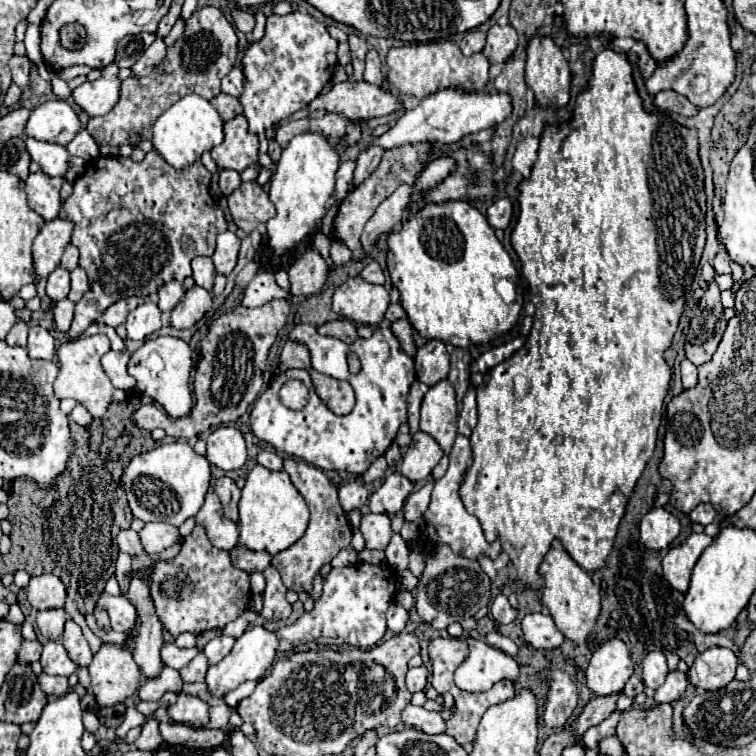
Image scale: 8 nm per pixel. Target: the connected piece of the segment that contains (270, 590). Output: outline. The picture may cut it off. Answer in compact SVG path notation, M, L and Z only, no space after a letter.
M267 568L265 572L265 580L267 580L267 588L263 592L263 610L261 610L261 616L265 620L285 620L289 618L291 614L291 604L285 600L285 584L281 580L281 574L277 574L277 570Z

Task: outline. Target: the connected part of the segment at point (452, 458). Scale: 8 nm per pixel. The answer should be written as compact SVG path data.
M457 436L451 454L449 454L449 468L445 472L445 476L441 480L435 482L433 488L433 496L431 496L431 504L425 512L425 520L427 526L421 532L421 538L431 544L431 542L441 542L441 544L449 544L453 548L453 552L465 556L465 558L479 558L481 554L487 554L489 558L497 558L501 554L501 546L499 542L489 544L485 540L485 534L481 530L479 520L473 514L467 514L461 498L459 498L459 484L463 480L465 468L471 464L471 448L469 448L469 440L465 436Z

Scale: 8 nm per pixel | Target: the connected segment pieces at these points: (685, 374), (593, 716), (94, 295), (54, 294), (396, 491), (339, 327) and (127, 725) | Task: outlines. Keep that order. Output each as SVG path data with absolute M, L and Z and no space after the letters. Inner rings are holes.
M687 358L681 362L681 378L683 378L683 388L691 390L699 382L699 372L697 366L693 366Z
M621 692L613 694L613 696L601 696L601 698L593 698L591 702L585 704L581 716L571 724L571 730L579 736L583 734L589 726L599 724L601 720L605 720L615 708L617 708L617 698Z
M157 150L147 152L143 162L123 156L99 156L91 160L85 174L75 180L73 194L63 202L65 214L75 222L71 244L81 252L79 266L89 276L89 290L75 304L75 318L69 336L79 336L89 324L117 300L129 296L157 294L165 282L183 282L191 276L191 260L197 256L213 256L217 234L227 230L227 218L223 208L209 194L211 172L197 160L185 170L173 170Z
M57 266L47 278L47 296L57 302L69 294L69 270Z
M395 472L369 496L369 510L375 514L395 514L403 508L405 498L413 492L413 488L415 486L405 476Z
M339 318L339 320L333 320L333 322L325 322L323 326L317 328L319 334L323 336L333 336L333 338L339 338L343 340L345 344L349 342L355 342L359 338L357 334L357 326L353 322L349 322L347 318Z
M129 704L127 706L127 712L125 712L125 720L123 720L123 724L117 728L117 738L125 738L125 734L131 730L131 728L135 728L135 726L145 726L145 722L147 722L147 716L143 716L133 704Z

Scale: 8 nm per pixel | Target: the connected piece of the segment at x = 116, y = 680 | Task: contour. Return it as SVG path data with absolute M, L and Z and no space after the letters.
M103 644L89 664L91 690L99 706L125 702L141 682L141 670L133 660L131 650L113 644Z

